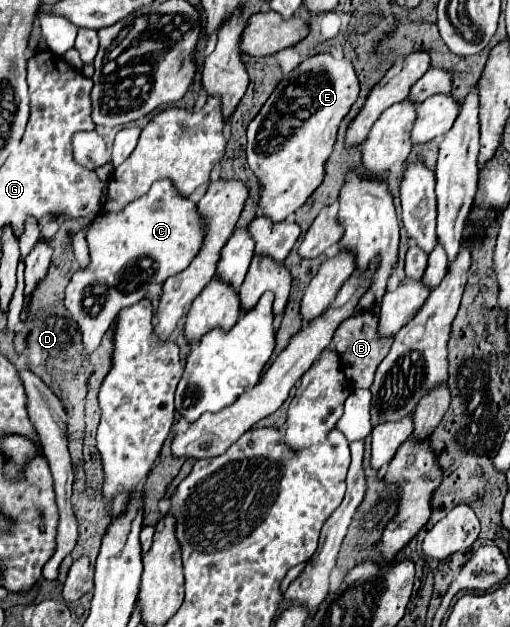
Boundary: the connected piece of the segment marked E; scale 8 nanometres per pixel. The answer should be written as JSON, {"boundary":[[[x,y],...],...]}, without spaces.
{"boundary":[[[320,53],[304,59],[290,71],[248,125],[248,165],[262,185],[260,209],[272,221],[284,221],[318,189],[338,127],[356,99],[358,77],[352,61]]]}

